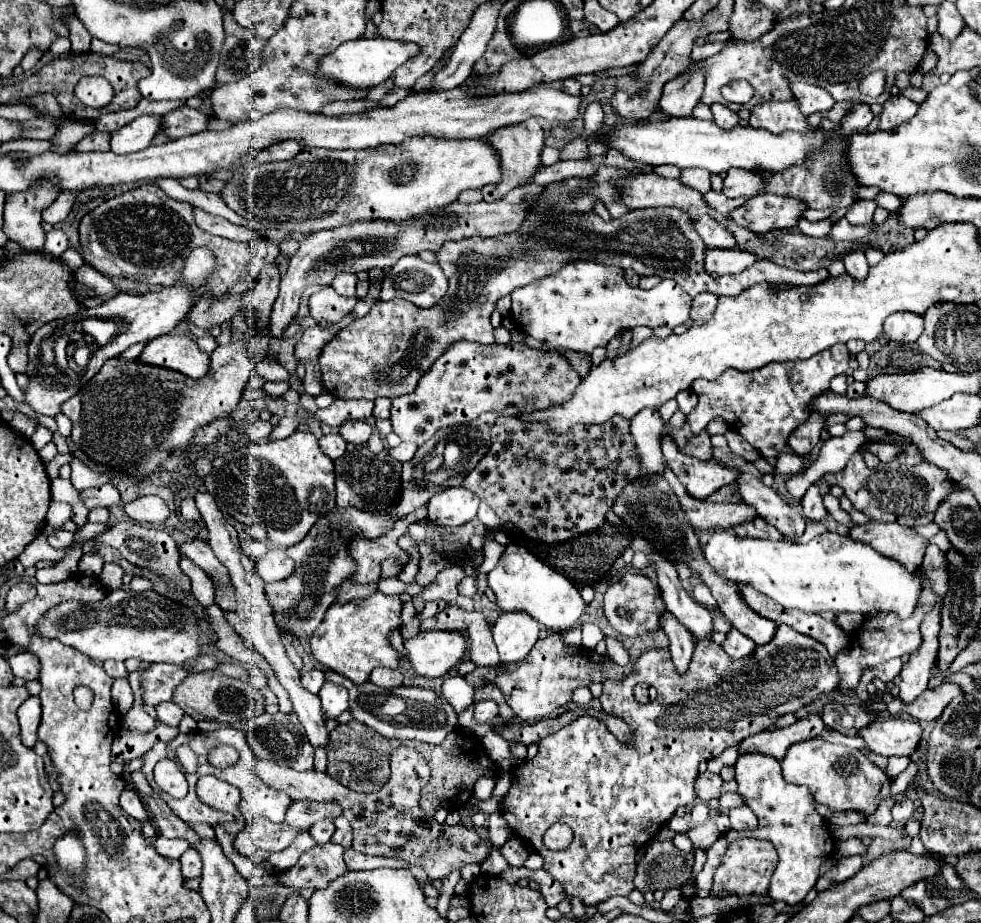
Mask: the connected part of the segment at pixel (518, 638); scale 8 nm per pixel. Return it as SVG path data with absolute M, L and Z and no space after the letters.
M504 612L498 616L496 624L492 626L492 632L494 632L494 642L498 646L500 662L512 664L528 656L528 652L538 640L540 624L530 616L524 616L522 612L514 614Z

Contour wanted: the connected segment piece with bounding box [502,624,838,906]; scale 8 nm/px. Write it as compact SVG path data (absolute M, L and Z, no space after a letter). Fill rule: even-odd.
M786 624L776 628L768 644L756 646L750 656L738 660L722 652L722 646L694 638L694 654L684 674L676 672L668 648L652 648L636 658L634 670L628 678L622 682L604 682L604 692L612 692L610 706L620 706L620 718L636 732L636 742L632 746L624 746L614 736L610 742L600 740L602 736L598 736L596 730L574 730L582 724L592 724L594 728L596 724L602 724L596 718L580 716L564 730L544 738L536 758L524 760L512 770L514 780L504 798L502 812L508 818L512 832L538 854L542 854L544 870L562 884L568 898L580 896L584 904L596 906L618 894L628 896L634 890L632 868L636 868L638 850L656 838L658 828L666 824L678 806L690 806L696 800L694 782L698 764L720 756L728 746L736 746L740 740L760 730L772 728L780 716L796 712L816 698L836 690L838 676L832 660L834 658L828 654L824 644L796 632L794 628L788 628ZM646 680L650 680L650 684L658 690L658 696L648 704L640 704L636 702L632 688L634 684ZM554 822L564 822L574 830L574 842L562 852L548 850L542 844L544 832Z

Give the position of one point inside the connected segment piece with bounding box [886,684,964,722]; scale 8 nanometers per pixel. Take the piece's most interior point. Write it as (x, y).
(928, 706)

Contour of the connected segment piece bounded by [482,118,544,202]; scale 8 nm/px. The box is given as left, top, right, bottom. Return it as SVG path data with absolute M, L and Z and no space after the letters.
M530 118L530 120L520 122L520 124L496 128L492 132L488 132L482 140L488 140L492 144L492 148L496 150L496 154L500 158L500 172L502 172L502 180L498 184L488 184L488 186L482 188L482 196L484 196L486 202L500 200L512 188L530 182L532 174L540 166L540 154L542 154L542 148L544 148L544 130L542 130L542 126L538 124L536 118Z

